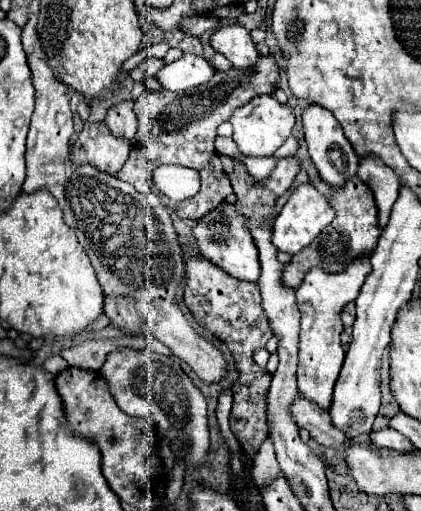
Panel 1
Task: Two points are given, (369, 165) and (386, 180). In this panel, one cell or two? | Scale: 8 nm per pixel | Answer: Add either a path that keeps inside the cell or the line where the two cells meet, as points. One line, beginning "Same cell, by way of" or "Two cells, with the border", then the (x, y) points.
Same cell, by way of (378, 172)

